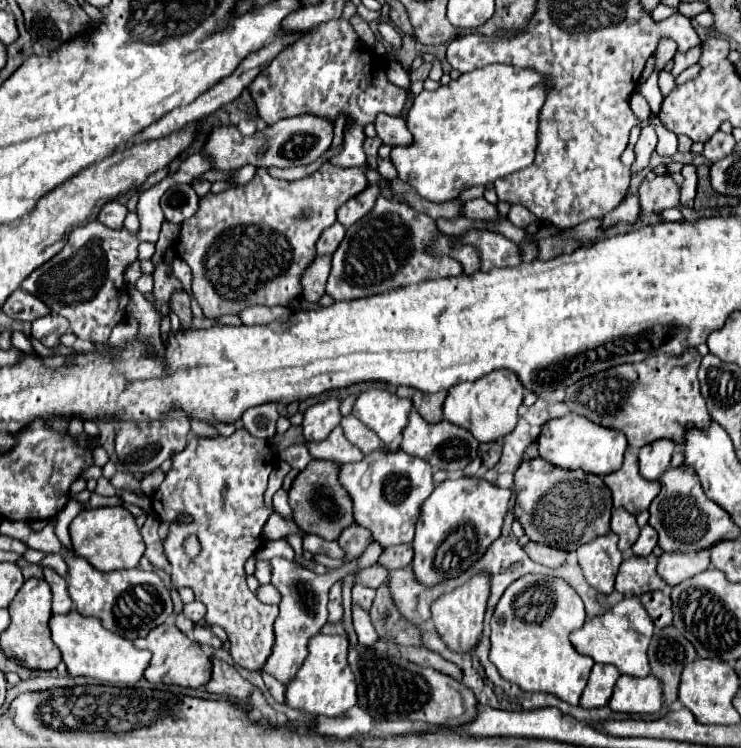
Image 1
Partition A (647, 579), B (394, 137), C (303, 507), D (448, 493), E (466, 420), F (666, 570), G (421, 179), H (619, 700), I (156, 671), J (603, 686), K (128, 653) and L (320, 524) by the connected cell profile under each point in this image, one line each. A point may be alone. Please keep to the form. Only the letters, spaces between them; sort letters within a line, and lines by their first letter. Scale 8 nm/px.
A
B
C L
D
E
F
G
H
I
J
K

